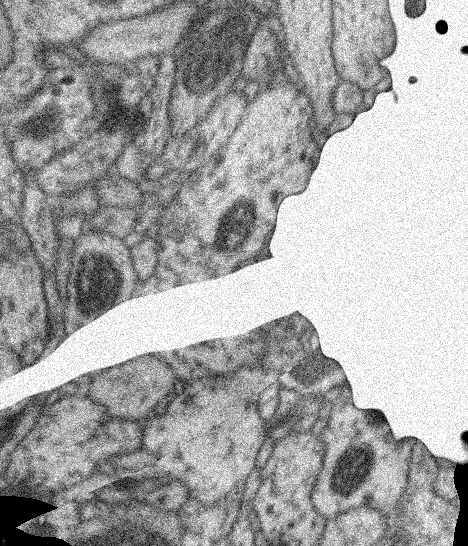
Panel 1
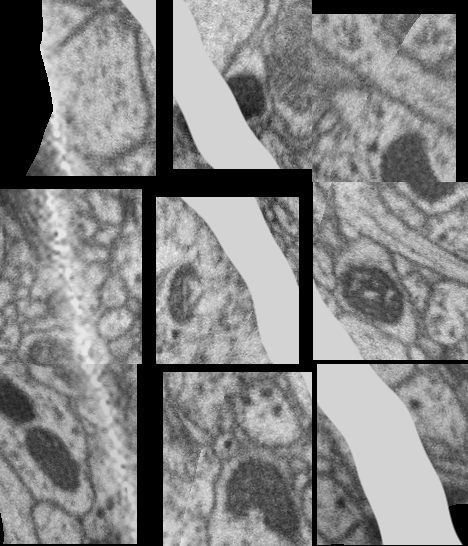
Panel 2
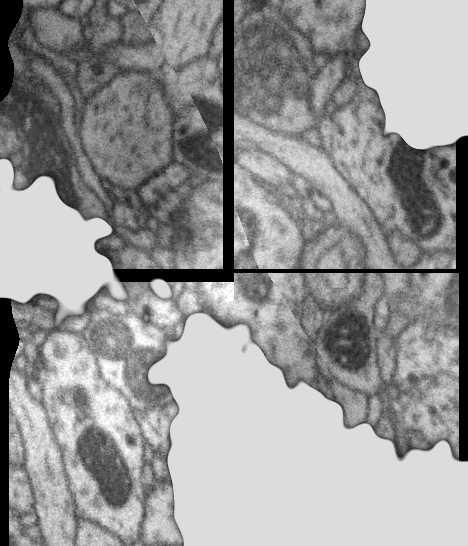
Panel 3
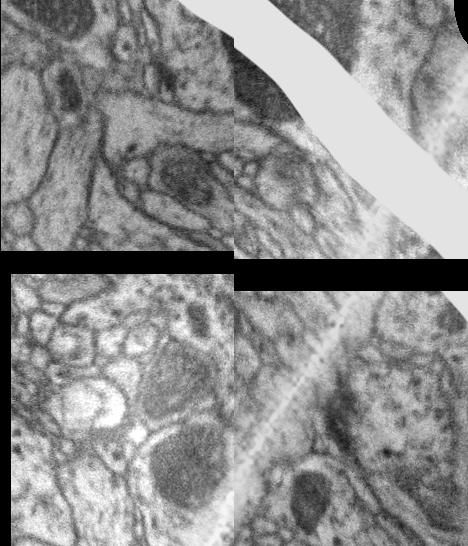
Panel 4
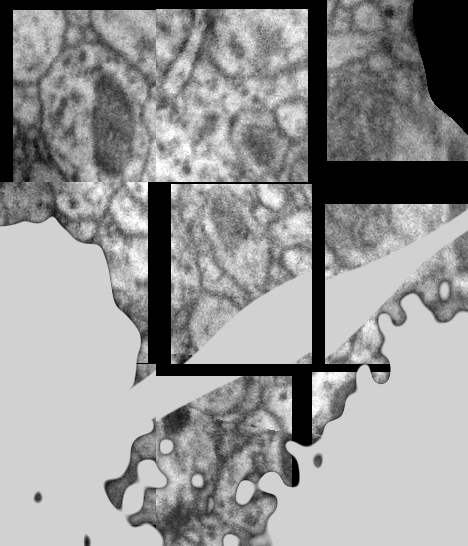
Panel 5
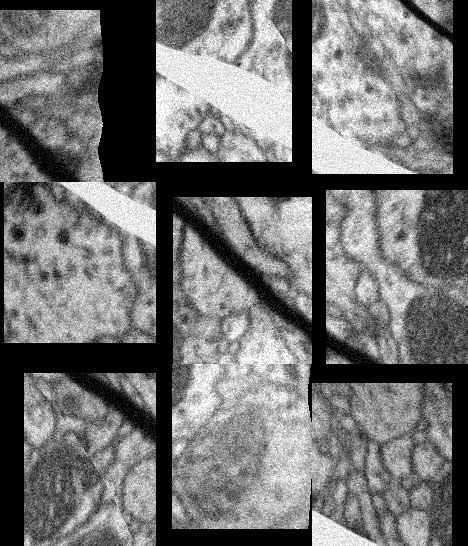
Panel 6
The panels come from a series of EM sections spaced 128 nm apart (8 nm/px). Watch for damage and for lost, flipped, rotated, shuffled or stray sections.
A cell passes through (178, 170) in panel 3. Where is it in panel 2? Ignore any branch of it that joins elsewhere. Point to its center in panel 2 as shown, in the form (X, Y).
(143, 162)

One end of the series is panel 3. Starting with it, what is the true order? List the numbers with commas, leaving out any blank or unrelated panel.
3, 2, 1, 4, 6, 5

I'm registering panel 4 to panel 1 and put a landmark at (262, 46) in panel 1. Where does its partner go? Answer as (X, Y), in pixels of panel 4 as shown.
(123, 168)

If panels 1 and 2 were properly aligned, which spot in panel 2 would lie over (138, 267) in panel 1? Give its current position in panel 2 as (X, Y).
(323, 268)

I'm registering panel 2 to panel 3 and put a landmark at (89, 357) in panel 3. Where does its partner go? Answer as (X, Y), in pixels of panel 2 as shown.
(13, 366)

